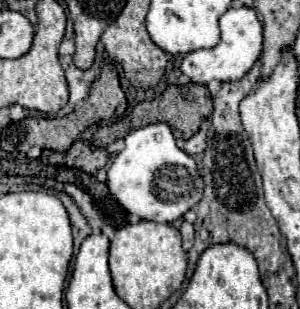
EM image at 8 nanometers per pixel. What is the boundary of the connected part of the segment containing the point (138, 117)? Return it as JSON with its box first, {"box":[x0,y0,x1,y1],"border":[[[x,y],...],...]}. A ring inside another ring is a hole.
{"box":[96,83,212,147],"border":[[[188,83],[188,85],[170,85],[160,97],[156,97],[154,101],[142,101],[138,103],[132,113],[122,121],[122,123],[116,123],[116,125],[110,125],[110,127],[104,127],[104,131],[98,131],[96,133],[96,145],[104,147],[108,143],[112,143],[114,139],[118,139],[120,135],[124,137],[130,129],[138,129],[138,127],[144,127],[144,125],[150,125],[150,123],[158,123],[158,121],[164,121],[172,127],[174,131],[174,137],[178,139],[190,139],[202,125],[204,119],[208,119],[212,115],[212,97],[210,97],[210,91],[208,87],[204,85],[196,85],[196,83]]]}

